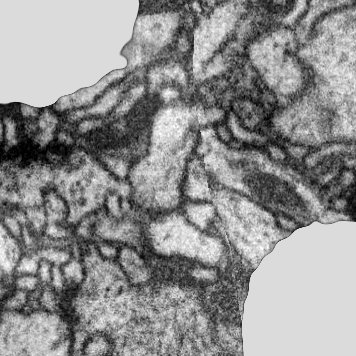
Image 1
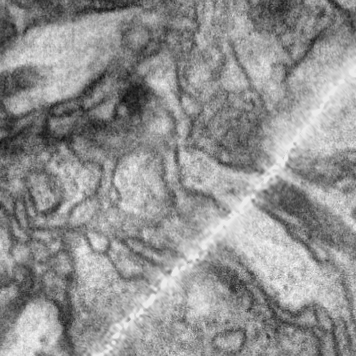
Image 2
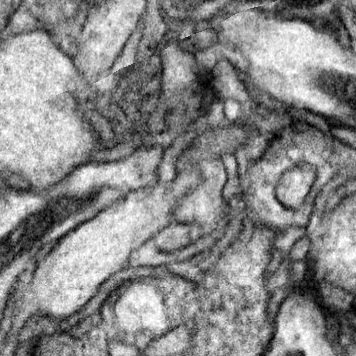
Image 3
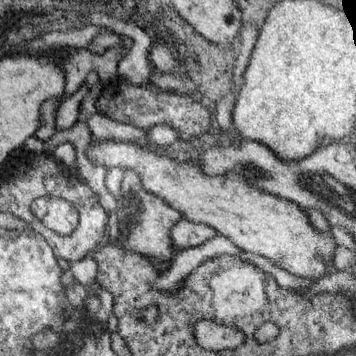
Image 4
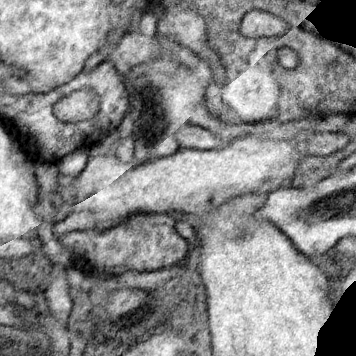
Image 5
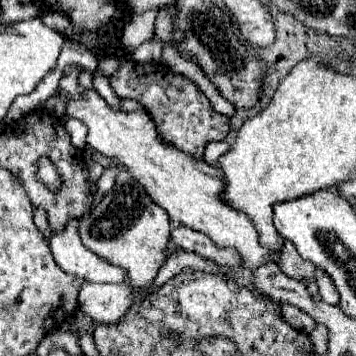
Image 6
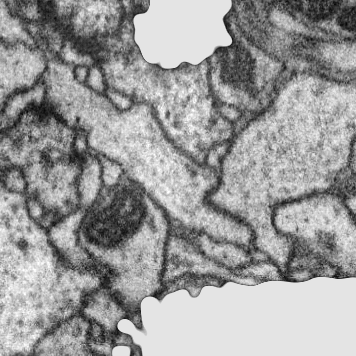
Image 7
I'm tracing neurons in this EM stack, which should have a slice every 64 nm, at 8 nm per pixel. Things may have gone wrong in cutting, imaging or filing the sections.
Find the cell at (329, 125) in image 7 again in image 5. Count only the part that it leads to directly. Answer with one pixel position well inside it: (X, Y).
(268, 316)

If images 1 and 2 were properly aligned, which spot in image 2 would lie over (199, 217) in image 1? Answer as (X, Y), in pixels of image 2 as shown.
(190, 210)

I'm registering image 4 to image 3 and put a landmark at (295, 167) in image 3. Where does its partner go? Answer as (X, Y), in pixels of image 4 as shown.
(51, 198)

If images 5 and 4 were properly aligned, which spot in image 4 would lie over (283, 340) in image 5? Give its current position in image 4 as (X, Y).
(328, 57)

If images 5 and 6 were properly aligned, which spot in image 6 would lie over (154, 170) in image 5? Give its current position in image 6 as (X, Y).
(159, 187)

